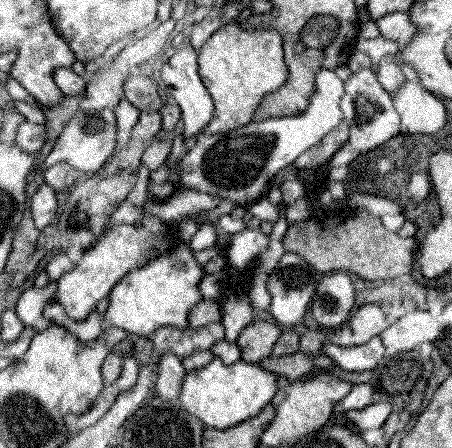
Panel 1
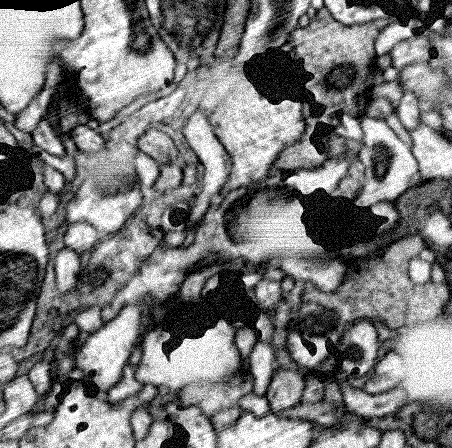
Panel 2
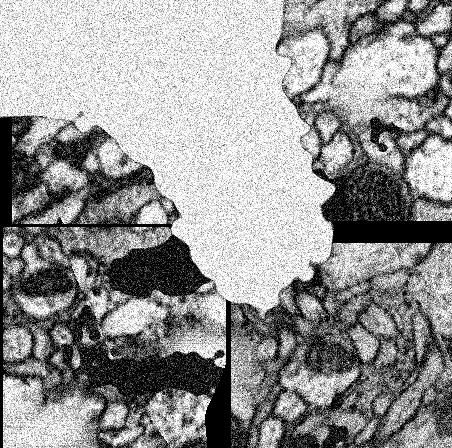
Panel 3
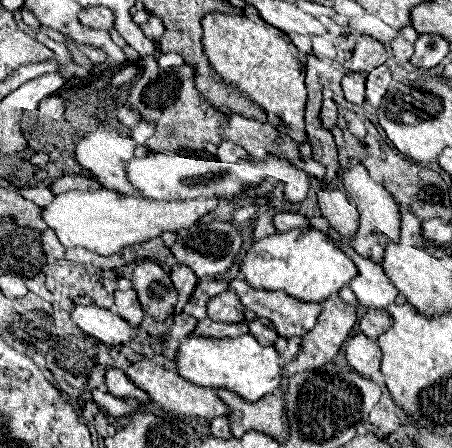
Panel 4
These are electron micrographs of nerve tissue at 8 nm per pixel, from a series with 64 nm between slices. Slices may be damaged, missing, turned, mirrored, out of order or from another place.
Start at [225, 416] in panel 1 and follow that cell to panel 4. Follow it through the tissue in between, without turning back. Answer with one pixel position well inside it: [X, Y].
[237, 364]

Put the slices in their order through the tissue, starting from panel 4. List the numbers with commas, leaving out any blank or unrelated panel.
4, 3, 2, 1

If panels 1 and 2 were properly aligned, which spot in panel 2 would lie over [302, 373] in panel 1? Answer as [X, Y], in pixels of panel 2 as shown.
[333, 424]

